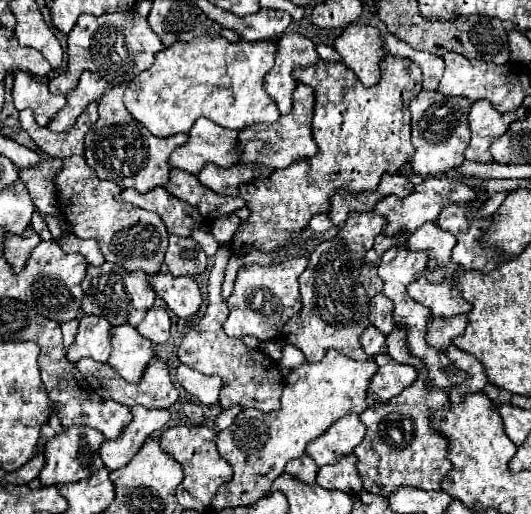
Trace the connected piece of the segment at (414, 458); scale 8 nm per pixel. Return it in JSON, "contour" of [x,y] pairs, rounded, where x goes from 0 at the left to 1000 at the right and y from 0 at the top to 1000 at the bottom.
{"contour":[[[742,640],[727,656],[727,671],[731,691],[746,706],[768,706],[787,718],[787,737],[753,768],[727,784],[704,784],[678,807],[678,819],[689,827],[689,850],[667,874],[674,889],[674,920],[685,951],[708,963],[734,963],[757,944],[825,955],[832,932],[851,912],[851,901],[844,897],[844,854],[829,839],[814,835],[810,811],[814,800],[844,792],[844,772],[832,757],[814,757],[814,749],[806,749],[806,718],[787,695],[776,695],[761,640]]]}

